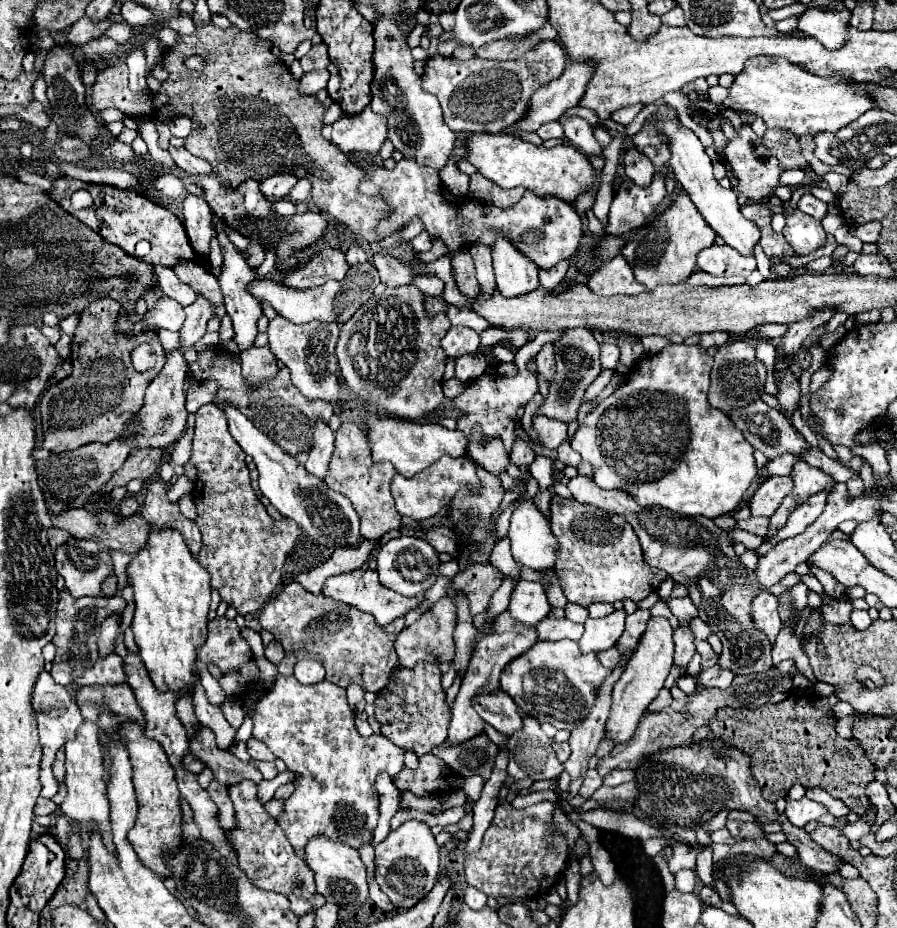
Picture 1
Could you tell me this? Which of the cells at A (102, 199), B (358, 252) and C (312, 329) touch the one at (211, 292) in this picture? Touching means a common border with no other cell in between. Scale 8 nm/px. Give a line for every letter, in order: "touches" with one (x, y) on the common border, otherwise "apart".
A: touches (184, 260)
B: apart
C: apart

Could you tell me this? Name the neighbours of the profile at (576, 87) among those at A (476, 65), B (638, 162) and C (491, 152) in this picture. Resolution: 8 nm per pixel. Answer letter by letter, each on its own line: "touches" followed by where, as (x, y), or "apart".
A: touches (524, 111)
B: apart
C: touches (510, 134)

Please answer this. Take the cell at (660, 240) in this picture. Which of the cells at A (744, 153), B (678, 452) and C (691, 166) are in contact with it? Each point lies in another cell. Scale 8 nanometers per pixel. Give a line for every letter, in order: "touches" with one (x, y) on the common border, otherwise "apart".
A: apart
B: apart
C: touches (699, 212)

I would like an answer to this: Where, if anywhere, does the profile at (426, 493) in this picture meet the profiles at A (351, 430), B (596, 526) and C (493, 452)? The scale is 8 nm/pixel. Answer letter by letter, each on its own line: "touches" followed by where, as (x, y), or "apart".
A: touches (393, 498)
B: apart
C: touches (472, 459)

